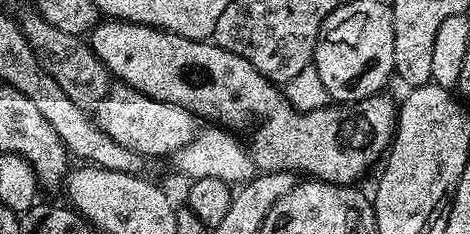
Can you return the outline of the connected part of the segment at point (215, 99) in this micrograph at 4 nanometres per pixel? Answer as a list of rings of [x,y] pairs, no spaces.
[[[106,19],[94,26],[88,34],[88,44],[93,49],[95,56],[102,61],[107,70],[121,84],[130,85],[136,91],[140,91],[144,95],[148,95],[152,99],[160,99],[164,103],[176,103],[180,107],[184,107],[188,112],[194,114],[195,118],[203,119],[207,117],[207,122],[213,123],[215,126],[221,127],[227,131],[233,131],[235,134],[243,135],[250,129],[250,141],[248,140],[248,152],[250,160],[254,162],[255,170],[265,171],[267,173],[285,173],[293,171],[298,175],[305,175],[310,179],[320,181],[332,181],[335,185],[349,185],[357,182],[357,177],[362,177],[366,173],[366,168],[383,154],[389,150],[394,140],[394,130],[396,128],[396,105],[390,102],[386,95],[369,97],[363,101],[355,101],[353,103],[327,103],[322,109],[307,109],[305,111],[295,109],[289,101],[286,100],[285,92],[275,82],[269,81],[264,75],[260,75],[260,71],[256,71],[254,67],[246,59],[240,59],[238,55],[232,55],[232,51],[224,51],[220,46],[211,43],[209,40],[193,41],[187,37],[181,37],[175,33],[167,33],[164,29],[156,29],[153,25],[135,25],[133,21],[120,21],[117,19]]]

